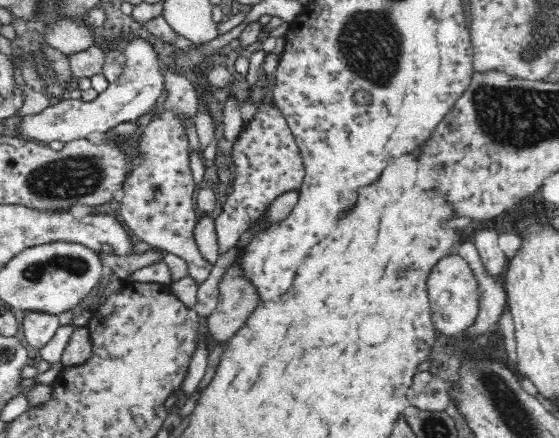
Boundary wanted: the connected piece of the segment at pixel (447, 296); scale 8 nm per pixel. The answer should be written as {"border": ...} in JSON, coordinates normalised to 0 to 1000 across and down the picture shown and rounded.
{"border":[[[819,580],[801,594],[789,596],[769,623],[766,648],[766,678],[771,701],[771,726],[785,765],[794,774],[812,774],[834,756],[850,731],[855,715],[860,678],[855,660],[853,628],[837,605],[837,598]]]}

